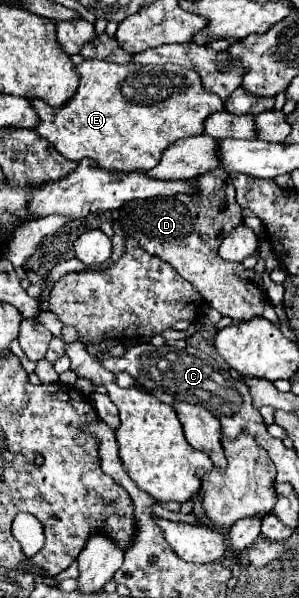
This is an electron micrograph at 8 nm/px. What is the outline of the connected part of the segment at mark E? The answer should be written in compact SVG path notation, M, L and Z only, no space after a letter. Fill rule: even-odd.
M86 60L76 70L80 72L80 86L72 100L68 100L68 104L64 104L62 108L52 108L42 100L32 100L32 106L40 116L40 126L36 126L36 132L44 136L64 158L74 162L90 158L106 170L152 170L160 162L160 156L168 146L188 136L200 136L204 132L204 120L214 112L226 110L222 98L204 90L200 74L182 66L140 64L138 68L136 64L120 66L104 60Z

